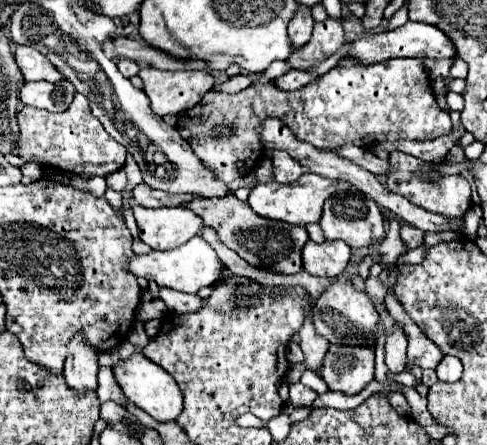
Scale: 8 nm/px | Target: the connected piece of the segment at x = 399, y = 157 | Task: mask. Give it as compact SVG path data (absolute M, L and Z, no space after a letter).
M390 152L390 170L388 170L388 190L396 192L400 196L406 196L412 204L434 212L434 214L442 214L442 216L454 216L454 218L462 218L468 208L470 208L470 184L466 178L462 176L442 176L440 180L430 180L426 178L432 172L434 164L424 162L420 158L414 158L410 154L404 152Z

